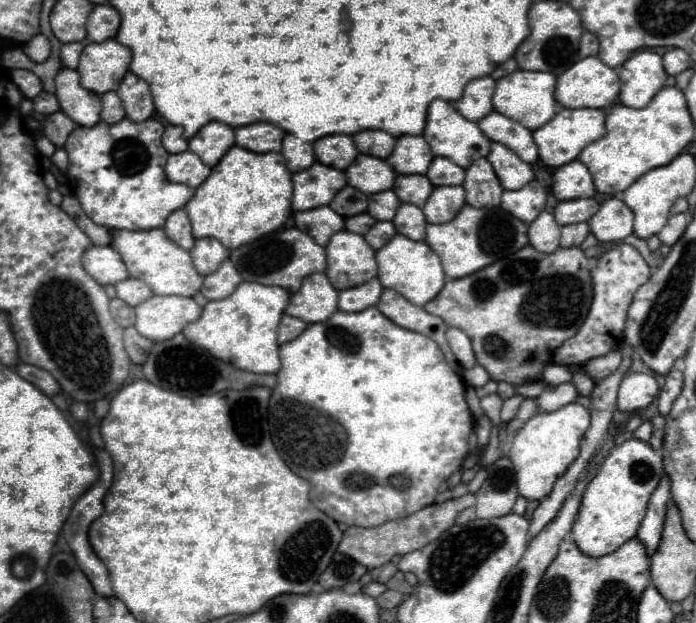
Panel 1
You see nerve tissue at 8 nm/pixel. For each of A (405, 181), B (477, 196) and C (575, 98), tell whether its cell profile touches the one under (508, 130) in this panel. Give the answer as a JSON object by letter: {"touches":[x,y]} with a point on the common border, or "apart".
{"A":"apart","B":"apart","C":"apart"}

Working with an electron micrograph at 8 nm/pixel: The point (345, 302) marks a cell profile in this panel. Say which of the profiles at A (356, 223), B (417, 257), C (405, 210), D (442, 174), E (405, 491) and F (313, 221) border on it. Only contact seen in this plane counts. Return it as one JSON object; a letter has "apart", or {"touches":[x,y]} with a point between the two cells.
{"A":"apart","B":{"touches":[380,282]},"C":"apart","D":"apart","E":{"touches":[357,311]},"F":"apart"}

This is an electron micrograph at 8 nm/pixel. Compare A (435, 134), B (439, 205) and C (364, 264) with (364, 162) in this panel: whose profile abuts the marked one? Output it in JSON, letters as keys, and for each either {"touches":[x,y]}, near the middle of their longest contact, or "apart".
{"A":"apart","B":"apart","C":"apart"}

